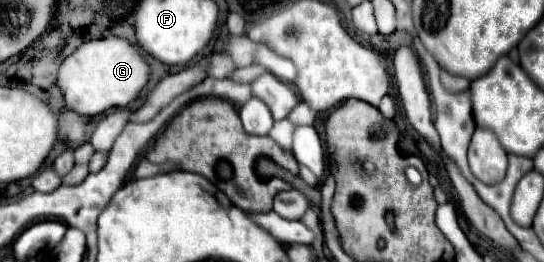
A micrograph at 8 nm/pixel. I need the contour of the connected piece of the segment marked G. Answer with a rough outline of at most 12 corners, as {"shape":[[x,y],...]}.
{"shape":[[118,36],[62,62],[66,108],[96,116],[140,96],[150,64]]}

